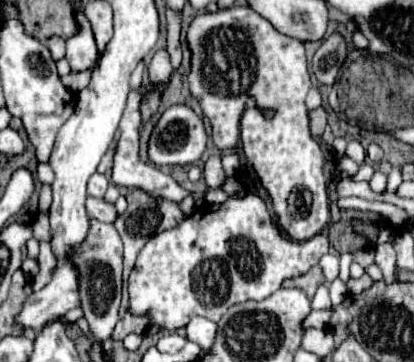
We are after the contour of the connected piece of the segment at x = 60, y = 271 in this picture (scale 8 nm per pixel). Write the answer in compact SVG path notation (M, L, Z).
M61 263L51 279L49 285L45 285L41 291L33 291L25 305L21 315L17 317L17 323L23 327L31 327L37 333L63 317L69 309L77 307L77 271L69 263Z

